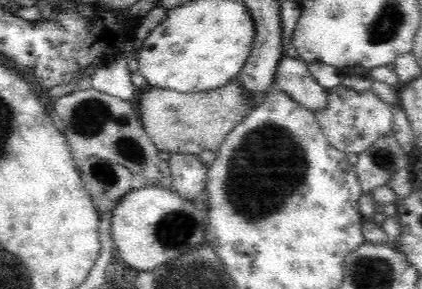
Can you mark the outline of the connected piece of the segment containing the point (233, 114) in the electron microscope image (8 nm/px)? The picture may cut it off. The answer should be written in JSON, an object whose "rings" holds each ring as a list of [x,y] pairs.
{"rings":[[[236,79],[222,87],[206,91],[179,92],[159,87],[149,87],[138,92],[135,106],[140,119],[153,144],[163,156],[179,152],[199,154],[221,146],[227,135],[242,123],[242,120],[267,96],[254,100]]]}

